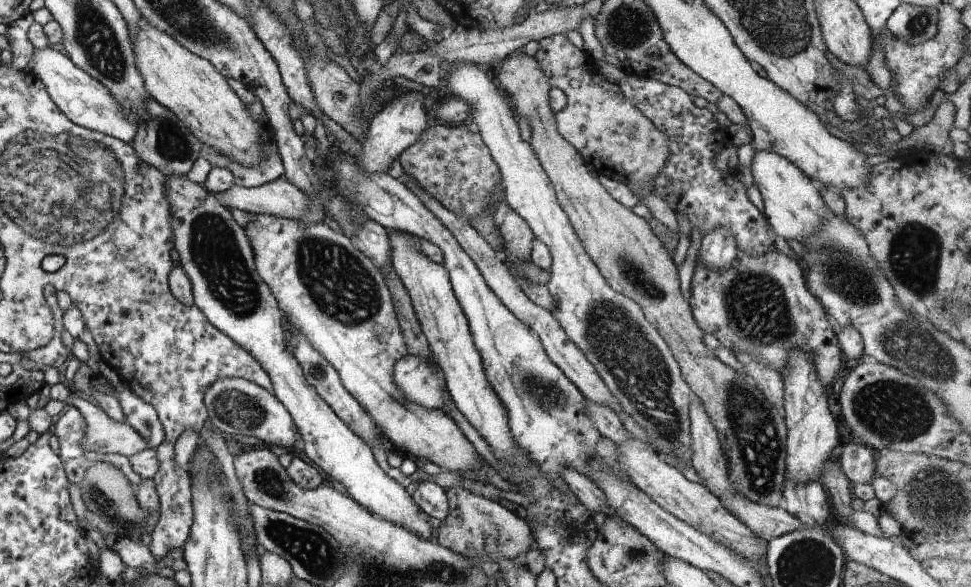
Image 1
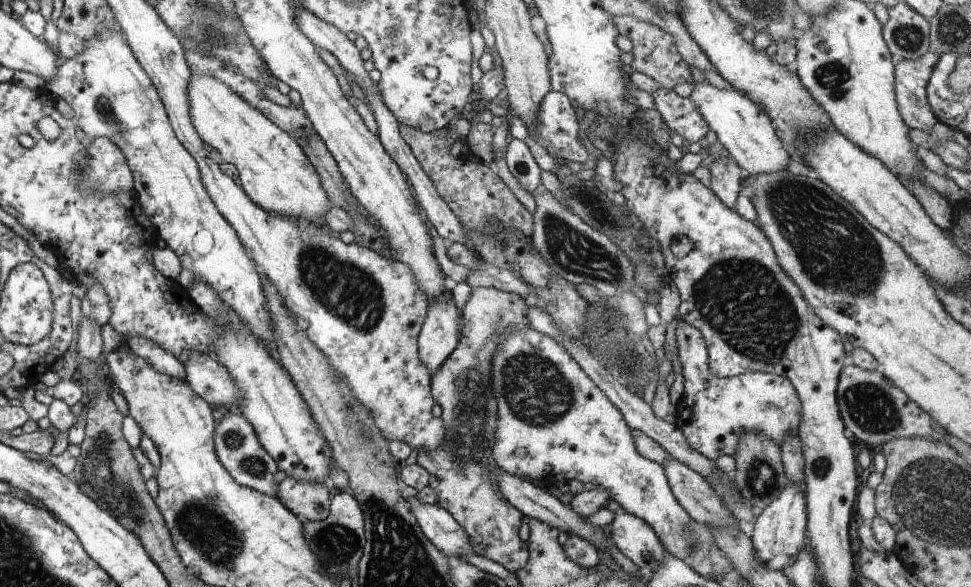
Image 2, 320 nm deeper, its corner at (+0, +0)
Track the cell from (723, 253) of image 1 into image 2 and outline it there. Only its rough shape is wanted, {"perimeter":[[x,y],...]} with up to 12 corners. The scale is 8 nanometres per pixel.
{"perimeter":[[720,142],[707,146],[712,192],[730,209],[743,192],[744,170]]}

